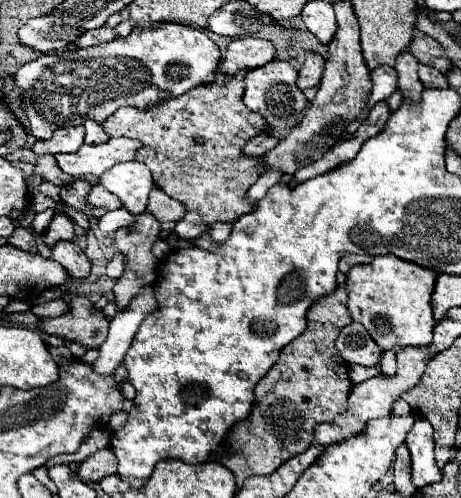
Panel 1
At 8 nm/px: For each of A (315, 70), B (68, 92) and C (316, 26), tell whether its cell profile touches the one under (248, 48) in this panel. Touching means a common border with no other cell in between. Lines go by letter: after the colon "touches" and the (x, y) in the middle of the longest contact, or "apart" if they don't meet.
A: apart
B: touches (220, 60)
C: apart

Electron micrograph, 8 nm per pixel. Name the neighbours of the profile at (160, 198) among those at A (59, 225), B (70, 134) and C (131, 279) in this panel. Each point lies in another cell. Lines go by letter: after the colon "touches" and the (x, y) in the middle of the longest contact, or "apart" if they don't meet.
A: apart
B: apart
C: touches (151, 214)

